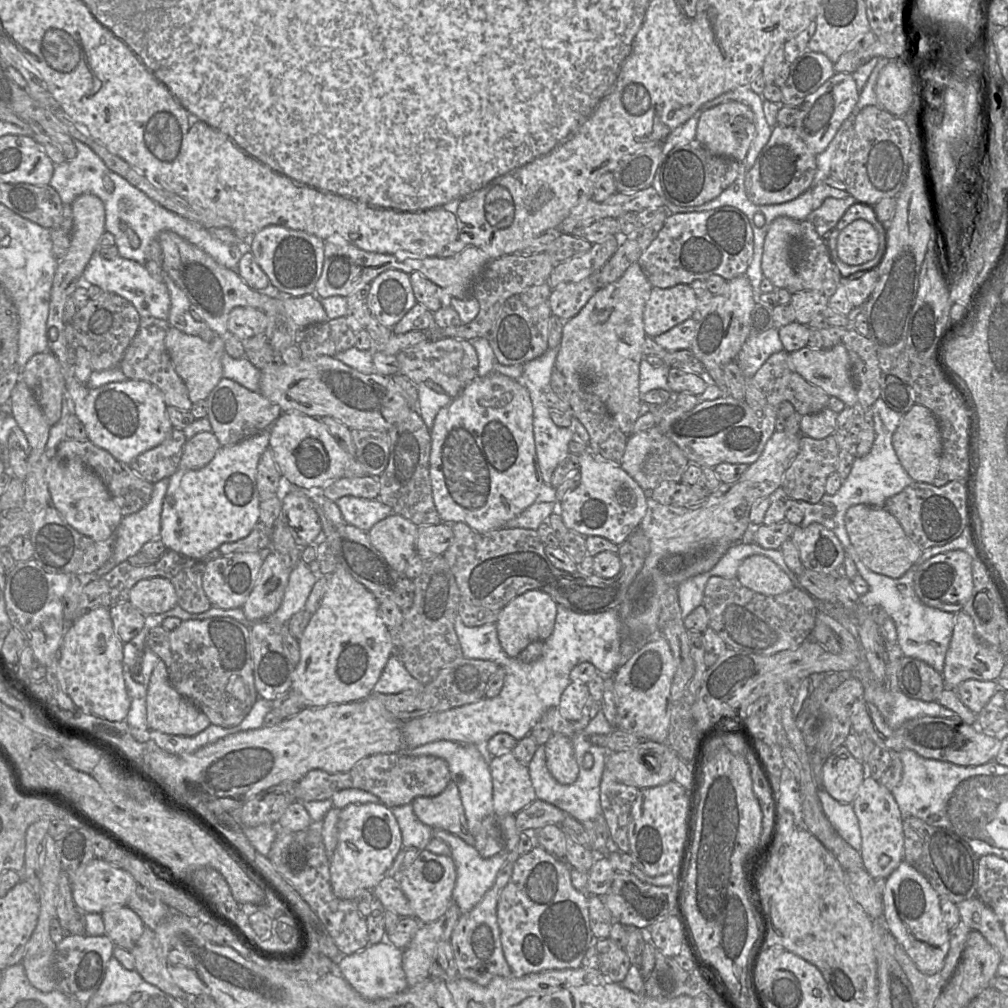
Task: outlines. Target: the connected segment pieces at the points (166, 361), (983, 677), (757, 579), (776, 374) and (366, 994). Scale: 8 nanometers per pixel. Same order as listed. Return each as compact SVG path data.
M140 317L139 329L125 350L119 367L128 379L146 381L157 386L167 406L190 411L193 403L189 399L187 386L176 373L165 346L165 337L169 328L168 320Z
M959 611L955 613L956 623L952 638L945 656L945 664L942 676L946 690L956 690L964 681L969 679L979 681L997 681L1004 667L1005 658L999 647L994 647L982 641L975 630L974 622L967 613Z
M760 554L747 557L739 566L736 578L744 587L767 596L780 595L795 587L776 563Z
M785 350L772 354L753 375L752 380L764 394L767 404L773 407L788 401L802 416L817 413L827 407L829 396L790 368L789 353Z
M384 939L352 955L341 956L334 962L339 966L340 975L360 996L369 1001L376 1001L389 998L409 988L402 968L402 953L403 949L398 949Z

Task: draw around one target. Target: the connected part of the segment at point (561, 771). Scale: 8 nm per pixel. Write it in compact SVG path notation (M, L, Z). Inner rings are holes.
M553 733L544 745L546 765L551 775L563 785L573 784L578 777L578 764L570 737Z

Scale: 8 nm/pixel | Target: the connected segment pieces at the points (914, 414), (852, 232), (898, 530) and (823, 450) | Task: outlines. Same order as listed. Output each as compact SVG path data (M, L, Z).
M915 403L902 416L892 436L892 446L902 467L914 482L933 485L933 480L940 465L942 444L937 421L930 410Z
M856 219L843 228L836 241L838 258L847 265L863 265L877 254L878 233L874 226L864 219Z
M851 506L844 517L846 531L863 564L891 578L903 576L919 559L922 550L906 535L898 520L884 507Z
M801 434L799 436L799 451L784 472L780 488L787 498L815 504L825 494L828 476L837 470L839 448L833 435L823 439L813 439Z

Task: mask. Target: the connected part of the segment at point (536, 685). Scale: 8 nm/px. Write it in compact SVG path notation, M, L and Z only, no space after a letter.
M557 605L554 630L544 641L541 657L530 663L505 653L498 639L496 624L467 627L457 615L454 629L464 657L494 661L504 669L502 690L496 697L484 697L471 704L428 713L403 723L404 749L413 749L438 740L483 747L497 733L510 734L520 741L531 733L549 708L559 706L563 691L571 683L570 672L576 665L590 662L602 676L614 676L617 669L626 662L621 654L623 625L617 609L597 614L580 614Z

